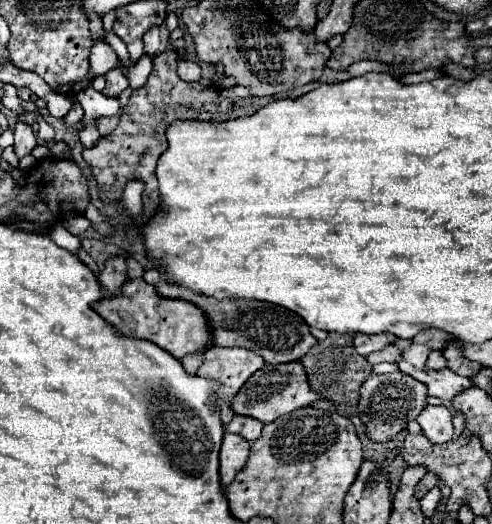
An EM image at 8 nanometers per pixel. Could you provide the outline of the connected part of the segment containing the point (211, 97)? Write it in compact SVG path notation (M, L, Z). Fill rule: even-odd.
M174 50L162 52L154 58L154 68L152 74L146 82L146 86L138 88L132 92L130 102L124 108L124 114L120 118L118 128L106 136L100 138L100 142L84 150L84 160L90 166L90 172L98 184L98 196L102 202L120 202L122 192L126 188L126 182L130 180L142 180L144 182L144 192L142 192L142 216L140 224L146 224L150 214L156 210L160 202L158 194L158 180L156 180L156 162L160 154L166 150L166 130L170 122L176 120L196 120L200 110L206 112L218 112L218 114L228 114L232 110L232 102L222 98L220 92L212 86L202 86L198 82L190 84L178 78L176 74L176 62L178 54Z

